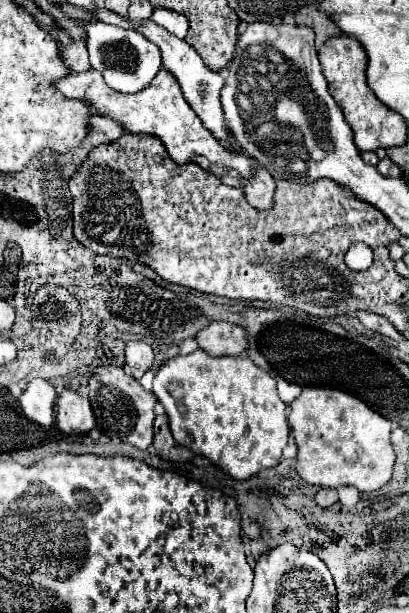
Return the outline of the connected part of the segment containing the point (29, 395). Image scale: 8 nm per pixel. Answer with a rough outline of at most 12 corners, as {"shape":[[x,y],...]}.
{"shape":[[36,378],[20,396],[24,414],[40,426],[54,422],[56,390]]}

